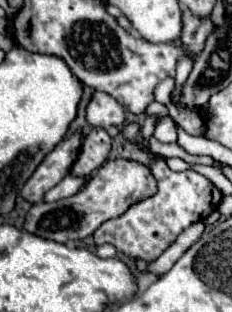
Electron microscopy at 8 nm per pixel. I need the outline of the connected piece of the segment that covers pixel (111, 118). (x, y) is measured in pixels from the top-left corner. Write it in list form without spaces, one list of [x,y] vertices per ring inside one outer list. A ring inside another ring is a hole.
[[[102,91],[94,93],[94,99],[88,103],[86,115],[88,115],[88,123],[92,127],[106,129],[110,125],[120,127],[126,123],[124,107],[114,97],[110,97],[108,93],[102,93]]]

